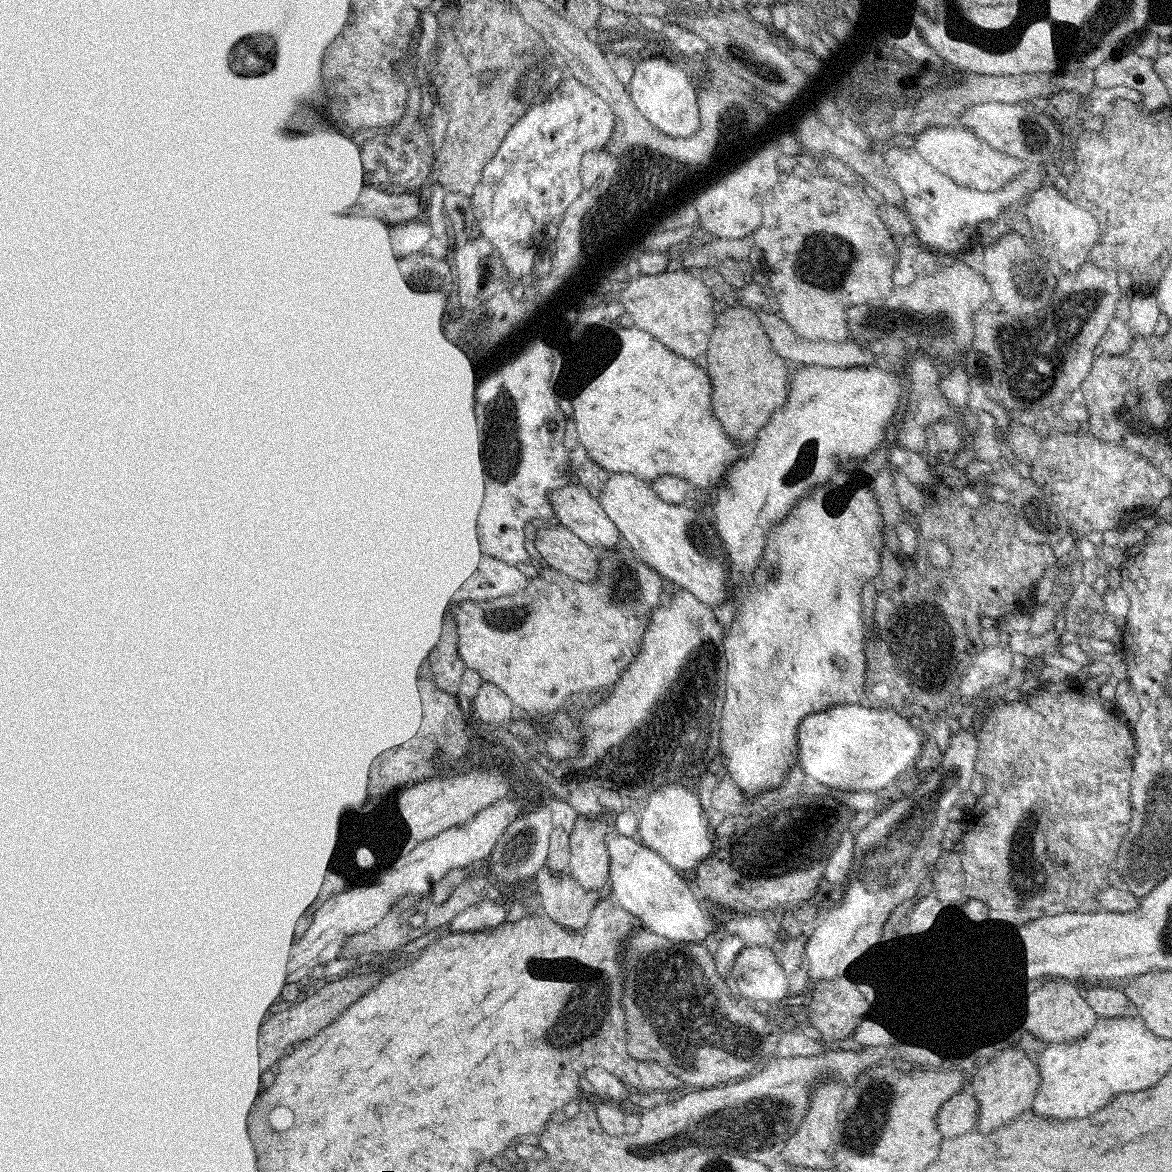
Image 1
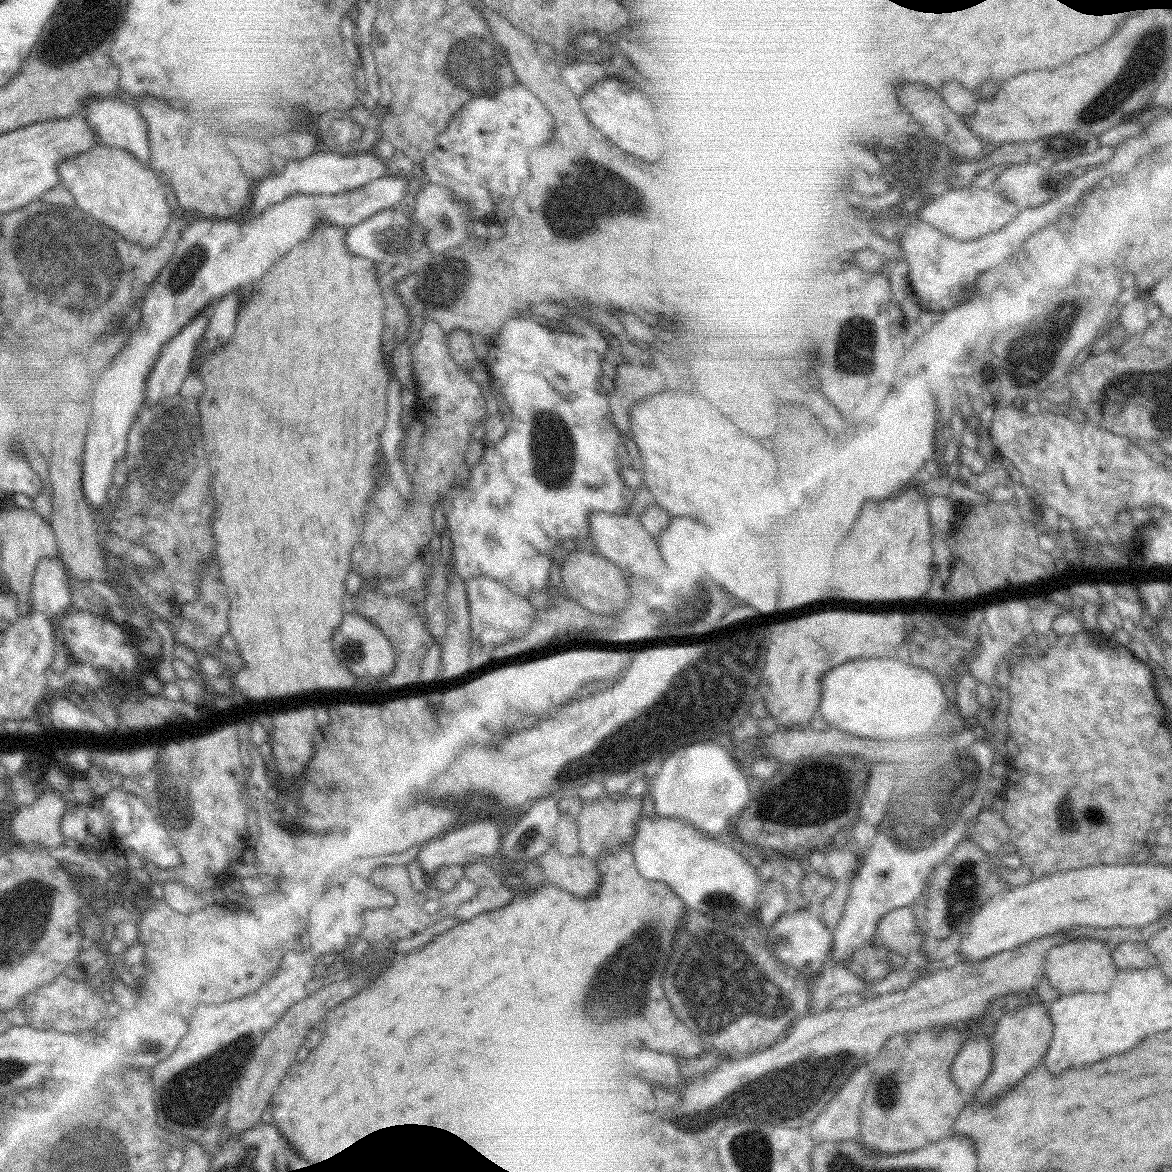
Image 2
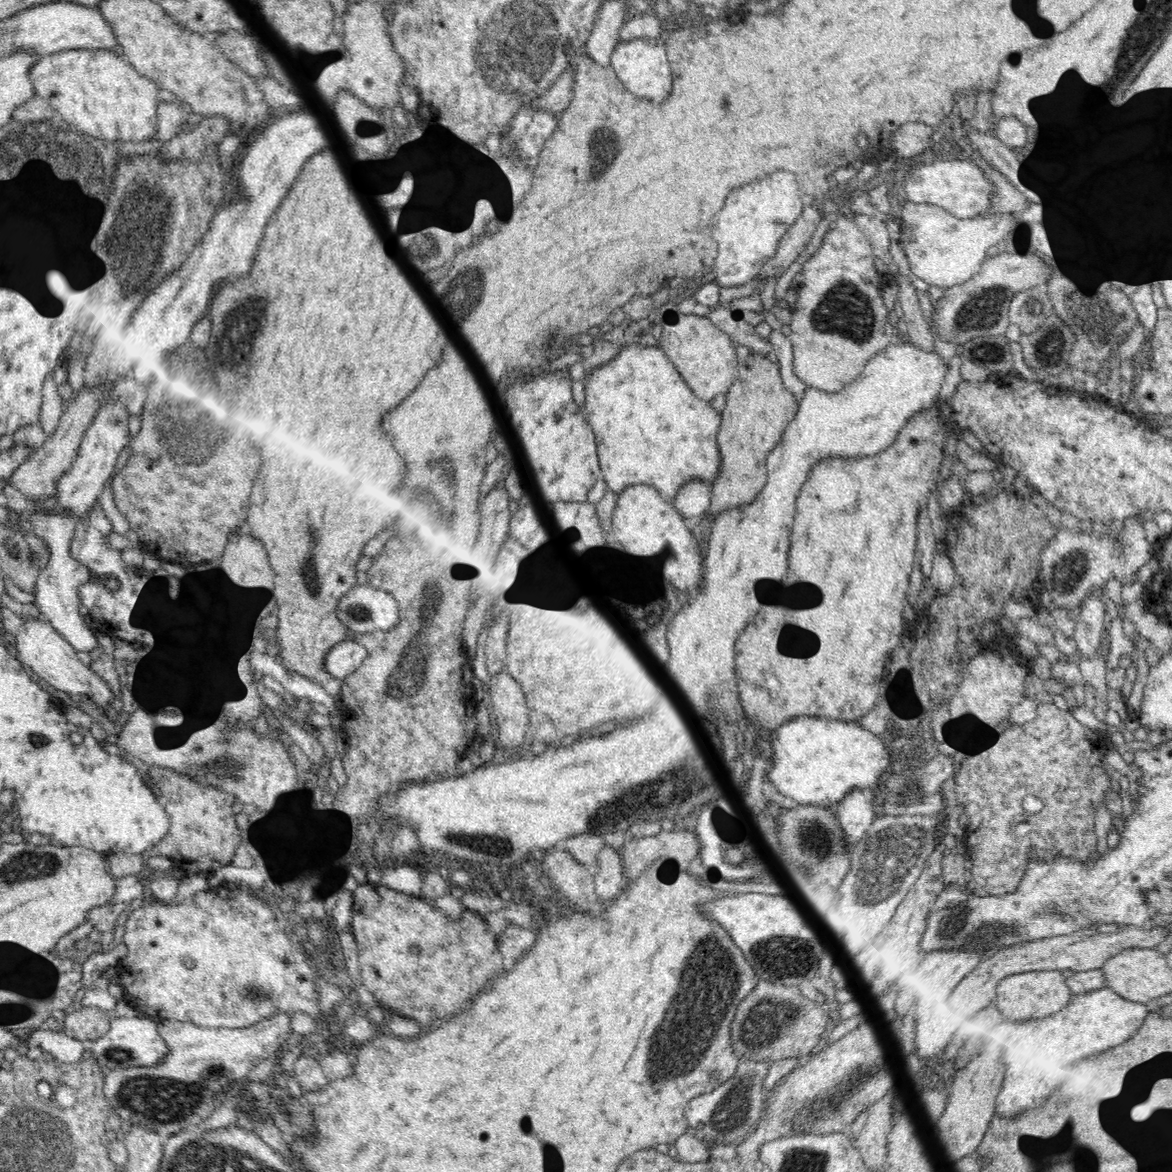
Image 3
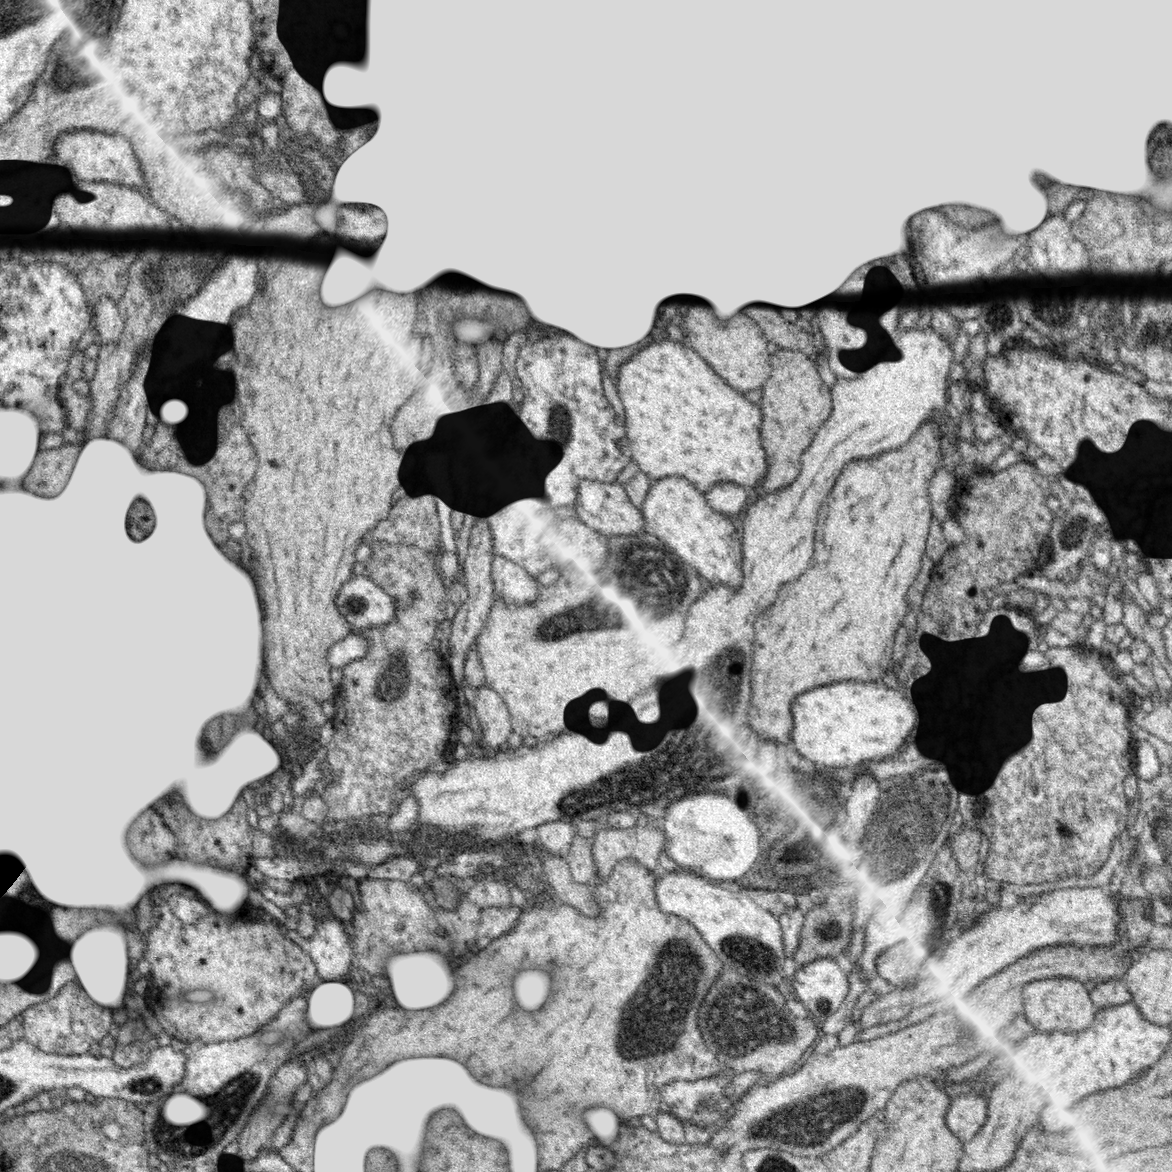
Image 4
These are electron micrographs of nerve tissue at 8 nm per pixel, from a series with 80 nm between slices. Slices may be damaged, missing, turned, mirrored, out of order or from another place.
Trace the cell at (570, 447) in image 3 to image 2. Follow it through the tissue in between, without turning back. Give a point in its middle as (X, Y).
(563, 461)

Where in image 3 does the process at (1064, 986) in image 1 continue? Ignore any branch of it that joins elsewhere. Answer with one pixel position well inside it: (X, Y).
(1027, 995)

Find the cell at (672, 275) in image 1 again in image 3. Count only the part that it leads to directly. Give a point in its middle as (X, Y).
(708, 359)

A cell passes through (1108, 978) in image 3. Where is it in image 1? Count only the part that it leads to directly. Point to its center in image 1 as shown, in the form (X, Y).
(1169, 1001)

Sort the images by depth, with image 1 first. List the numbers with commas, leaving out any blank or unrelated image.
1, 2, 4, 3

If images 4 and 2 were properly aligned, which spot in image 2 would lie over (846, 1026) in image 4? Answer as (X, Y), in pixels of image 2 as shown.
(837, 992)

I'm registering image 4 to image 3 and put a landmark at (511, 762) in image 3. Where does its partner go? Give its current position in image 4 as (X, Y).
(497, 756)

